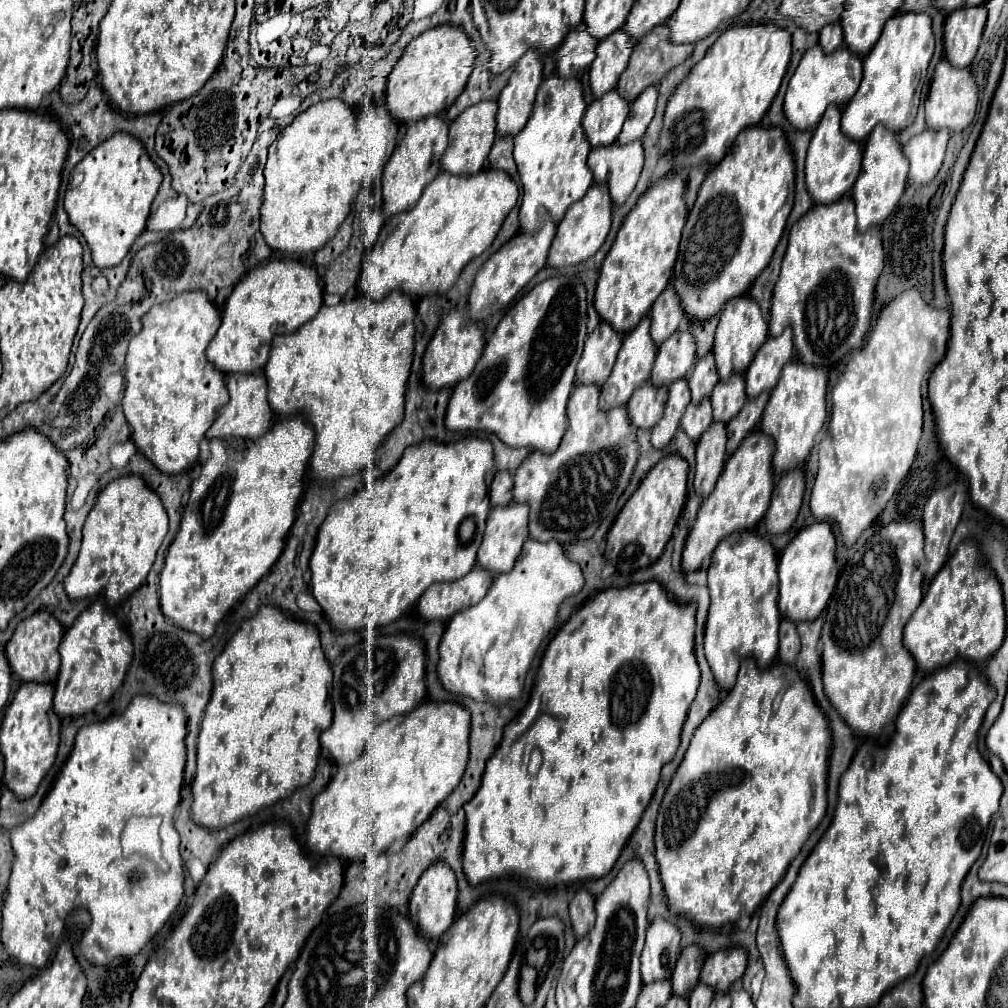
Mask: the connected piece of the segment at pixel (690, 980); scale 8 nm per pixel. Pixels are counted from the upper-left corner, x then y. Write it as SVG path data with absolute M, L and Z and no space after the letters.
M689 945L681 951L677 967L671 975L675 995L689 995L693 991L693 987L699 983L699 973L703 963L705 963L705 953L701 947Z

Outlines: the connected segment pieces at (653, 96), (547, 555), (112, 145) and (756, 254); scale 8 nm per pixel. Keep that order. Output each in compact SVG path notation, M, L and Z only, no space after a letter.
M651 85L631 103L631 113L629 113L621 133L619 133L617 143L639 141L645 135L645 129L649 127L649 123L651 123L651 119L655 115L657 97L659 97L659 91L657 91L655 85Z
M527 539L521 555L515 561L515 567L509 573L501 573L495 577L487 597L477 605L461 609L449 621L439 645L439 679L443 687L455 695L467 695L475 701L495 701L495 705L519 697L525 673L537 653L537 647L553 627L561 601L569 595L579 593L581 587L583 573L579 565L567 559L563 547L557 541L551 539L547 543L539 543L535 539Z
M115 133L115 135L111 135L109 139L99 143L99 147L89 151L77 163L75 169L83 175L83 181L77 187L69 187L67 189L65 211L69 215L69 221L83 233L87 245L91 247L93 263L97 267L115 267L115 265L121 263L121 259L131 249L135 237L145 229L145 221L149 217L151 203L153 203L153 199L157 195L157 189L161 185L161 179L163 179L161 171L149 159L149 155L145 151L145 145L139 143L139 139L135 139L129 133Z
M755 125L741 131L723 161L705 177L683 229L673 281L687 315L709 319L725 301L751 287L783 235L793 193L795 163L781 127Z

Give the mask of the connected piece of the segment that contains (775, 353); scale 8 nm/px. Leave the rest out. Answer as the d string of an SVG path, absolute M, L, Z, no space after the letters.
M785 327L781 335L767 337L767 341L755 353L751 365L745 371L747 397L753 399L761 391L771 391L777 385L783 365L793 357L793 331Z

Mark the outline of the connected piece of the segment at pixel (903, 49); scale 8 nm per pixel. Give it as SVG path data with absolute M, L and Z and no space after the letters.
M897 13L891 17L885 23L879 41L863 61L863 81L843 111L841 131L845 131L845 135L849 135L853 141L863 141L877 123L883 123L895 133L909 127L919 107L915 101L915 91L921 69L925 61L933 57L933 49L935 35L931 17L927 13Z

